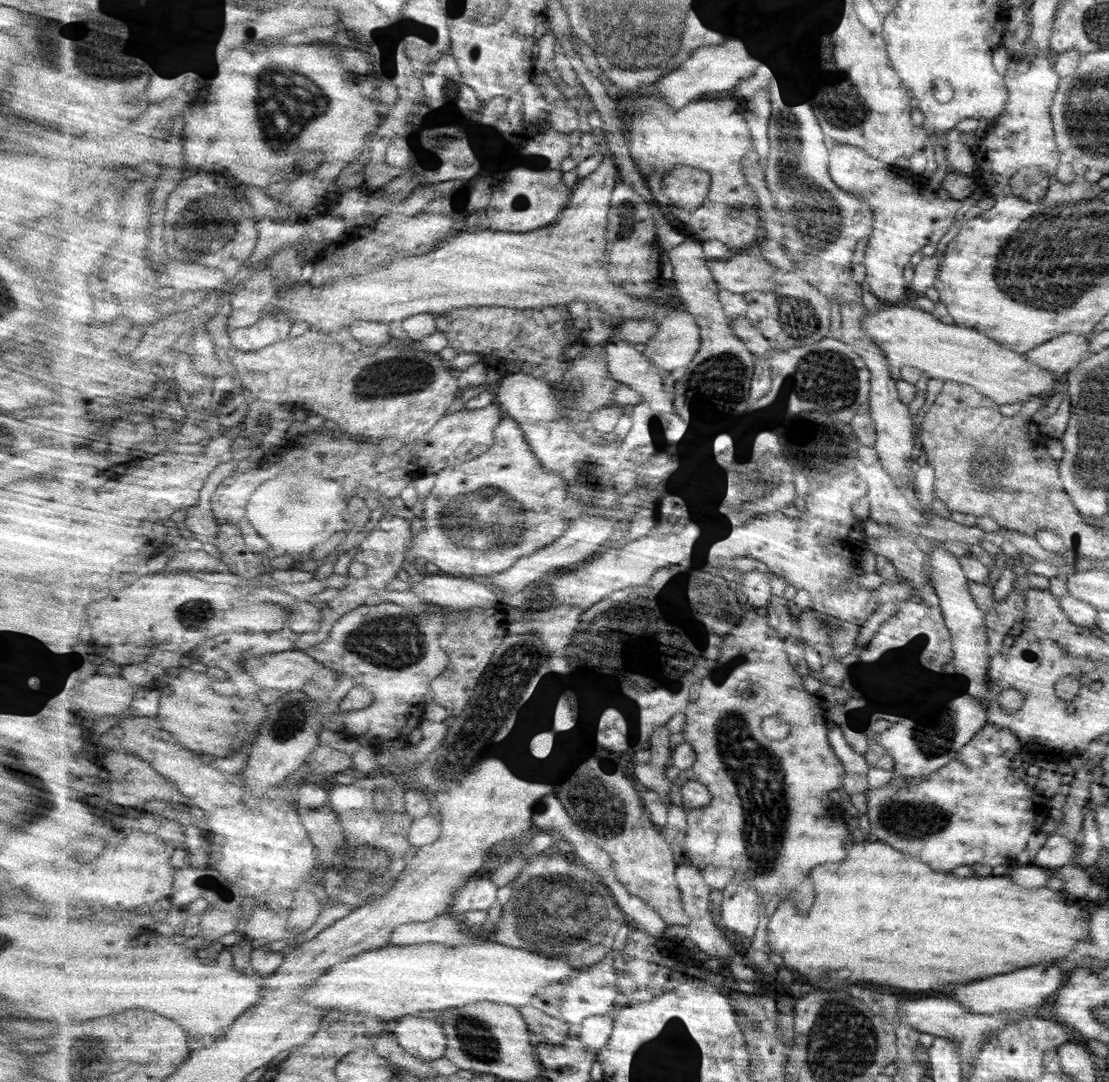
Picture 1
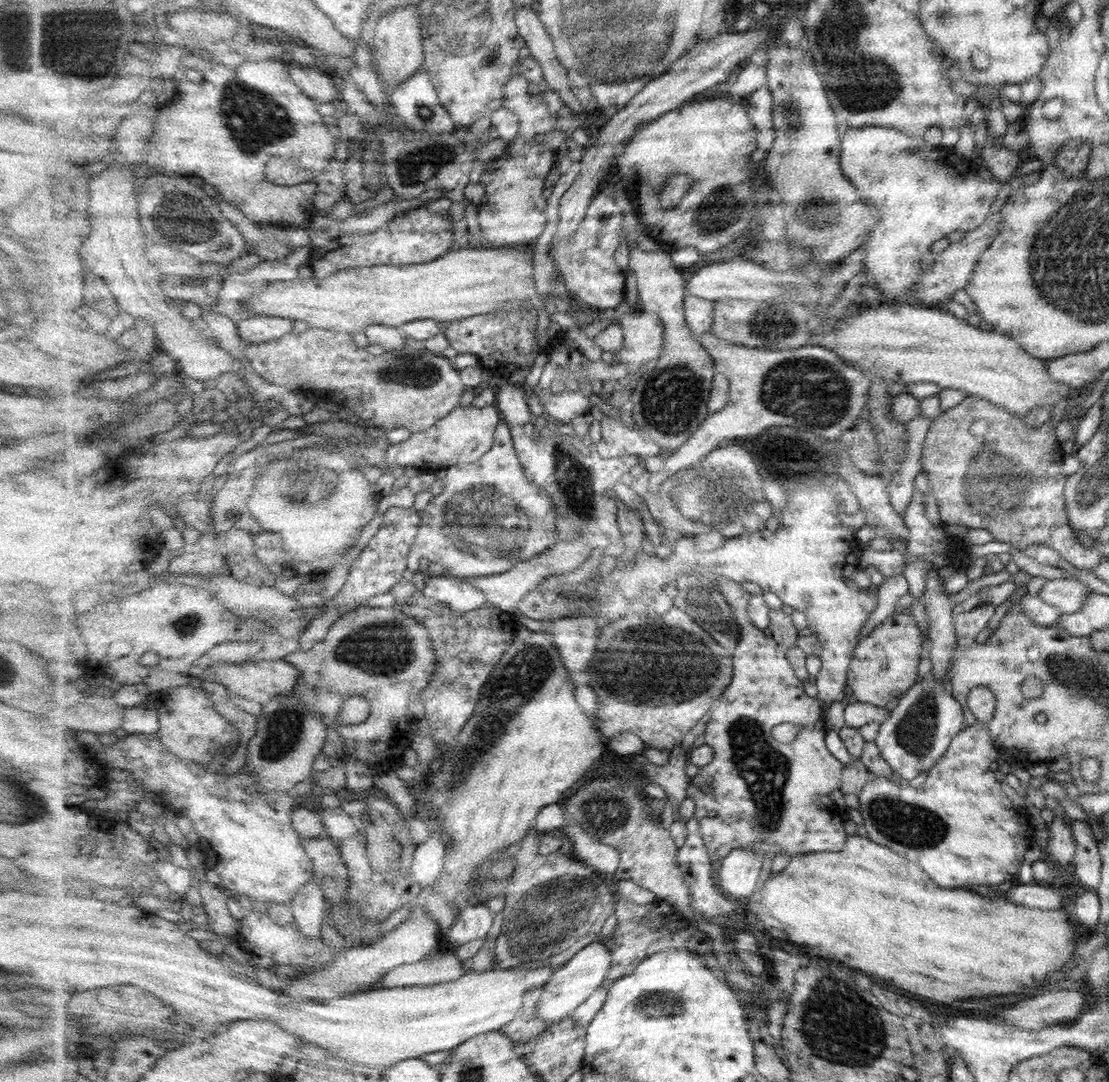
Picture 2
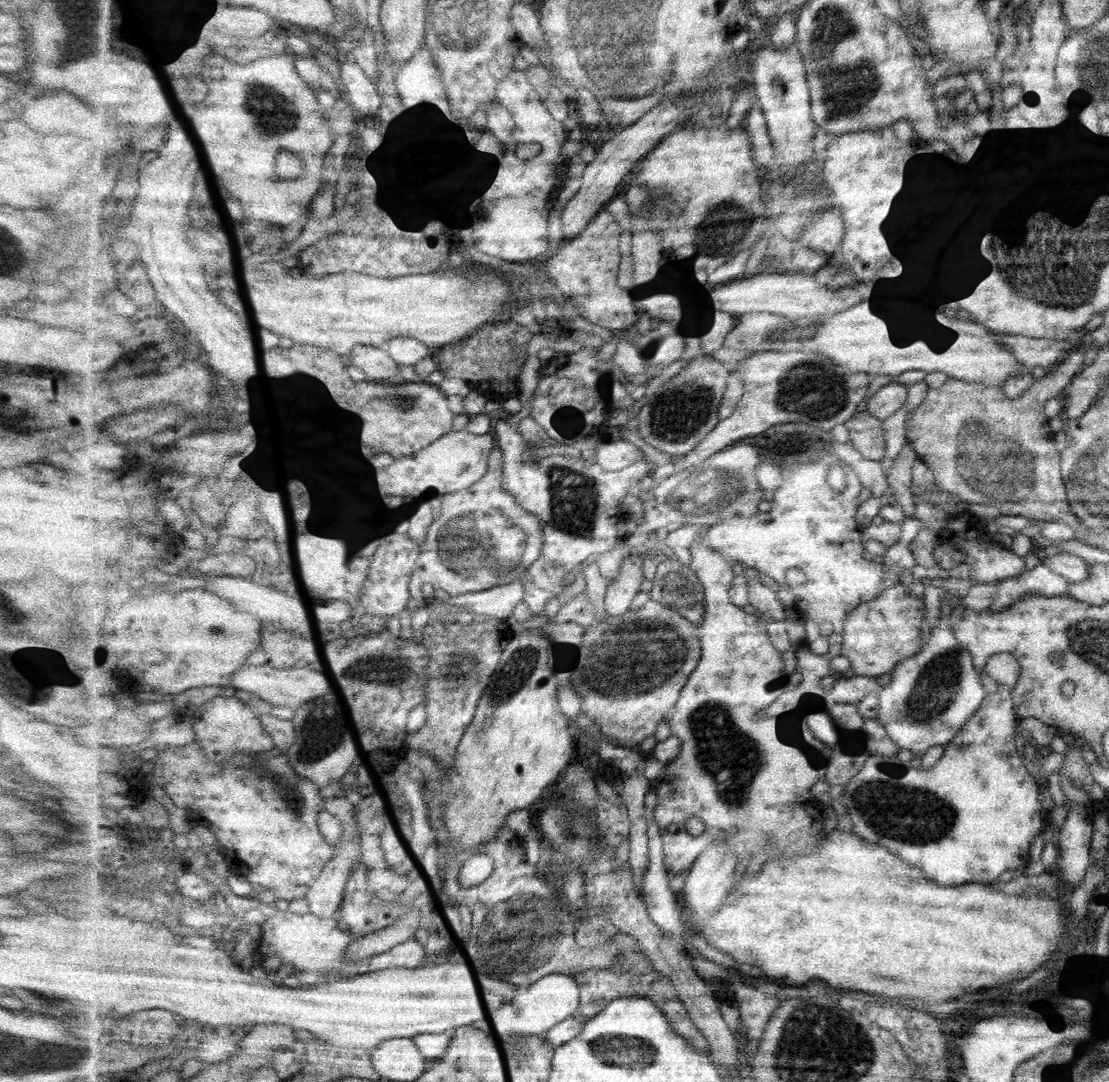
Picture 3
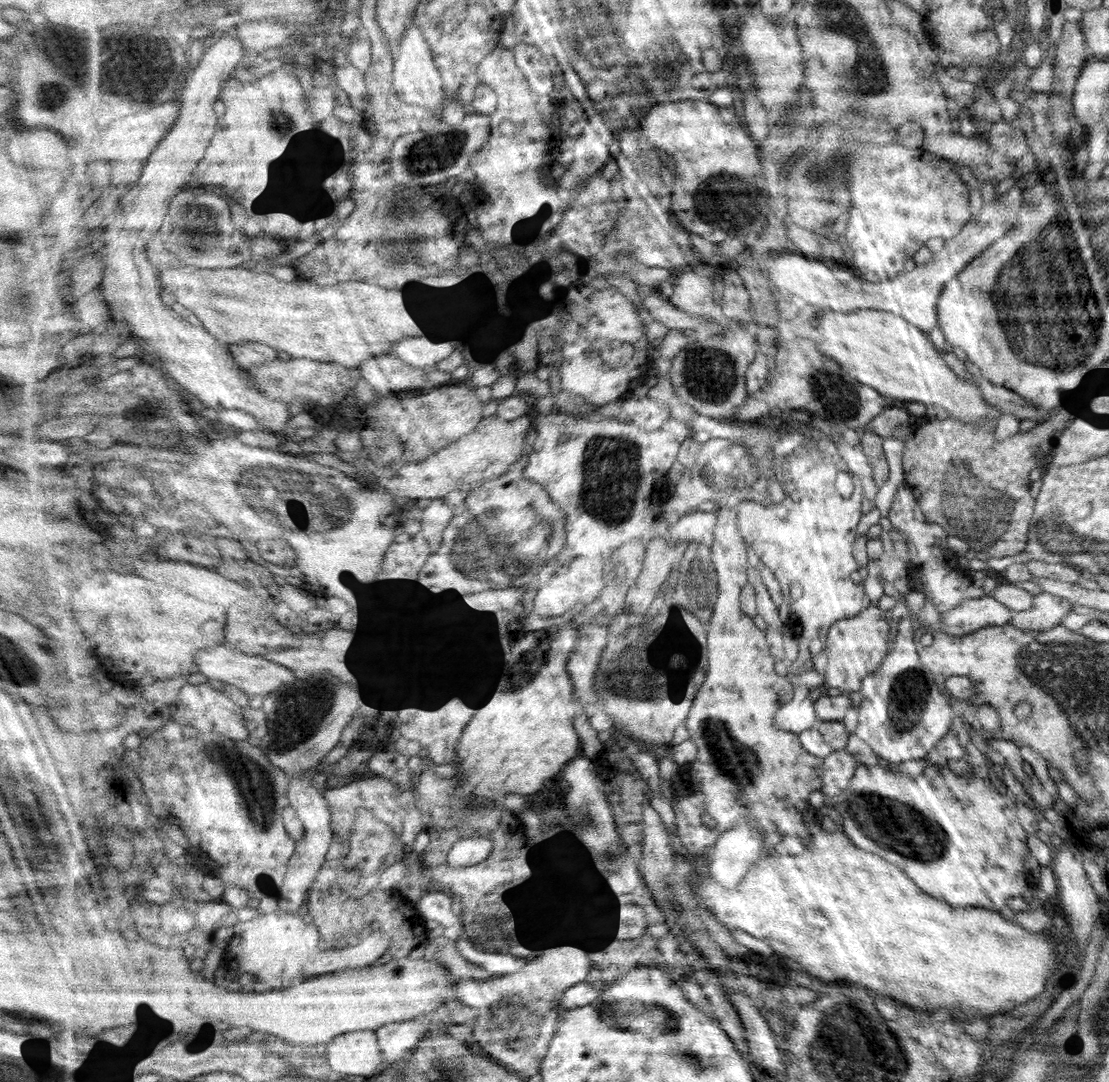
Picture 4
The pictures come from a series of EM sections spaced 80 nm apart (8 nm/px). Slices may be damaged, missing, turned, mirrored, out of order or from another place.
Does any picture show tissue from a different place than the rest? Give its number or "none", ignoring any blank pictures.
none

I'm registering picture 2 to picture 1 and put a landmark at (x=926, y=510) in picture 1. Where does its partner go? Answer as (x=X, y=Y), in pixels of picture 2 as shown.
(x=918, y=525)

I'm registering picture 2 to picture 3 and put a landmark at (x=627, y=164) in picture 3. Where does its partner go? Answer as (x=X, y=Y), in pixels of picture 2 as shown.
(x=621, y=146)

